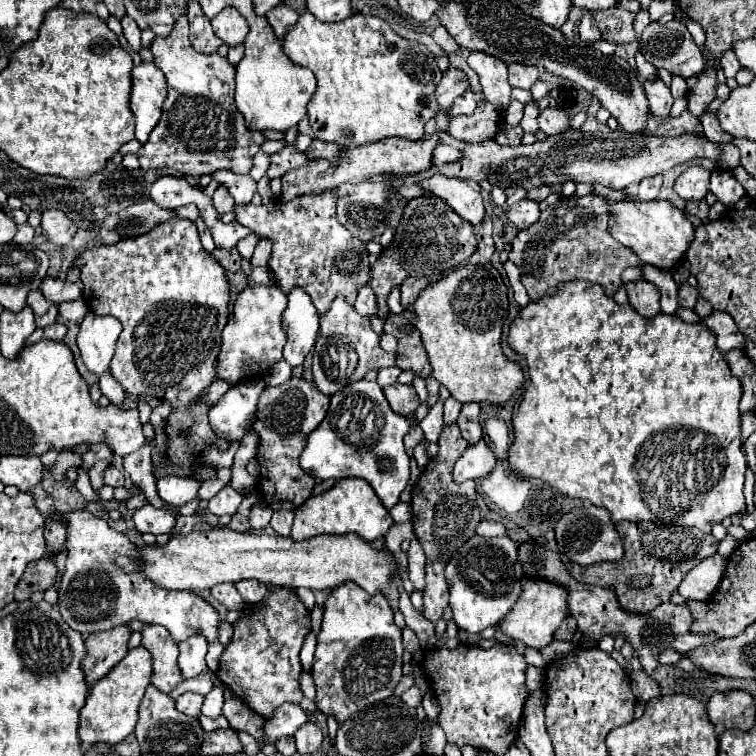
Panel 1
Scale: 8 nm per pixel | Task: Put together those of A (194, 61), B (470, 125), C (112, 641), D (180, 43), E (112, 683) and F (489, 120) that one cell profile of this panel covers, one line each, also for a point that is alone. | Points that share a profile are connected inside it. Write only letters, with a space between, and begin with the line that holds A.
A D
B F
C
E

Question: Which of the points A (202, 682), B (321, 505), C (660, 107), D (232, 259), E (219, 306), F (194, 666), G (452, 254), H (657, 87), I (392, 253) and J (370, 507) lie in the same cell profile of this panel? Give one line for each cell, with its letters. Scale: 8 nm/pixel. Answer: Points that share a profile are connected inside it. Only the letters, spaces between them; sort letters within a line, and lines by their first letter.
A
B J
C H
D
E
F
G I

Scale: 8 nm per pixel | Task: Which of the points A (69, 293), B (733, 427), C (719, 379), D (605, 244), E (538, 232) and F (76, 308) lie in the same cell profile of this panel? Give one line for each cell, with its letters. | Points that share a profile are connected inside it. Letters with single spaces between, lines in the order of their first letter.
A
B C
D E
F

